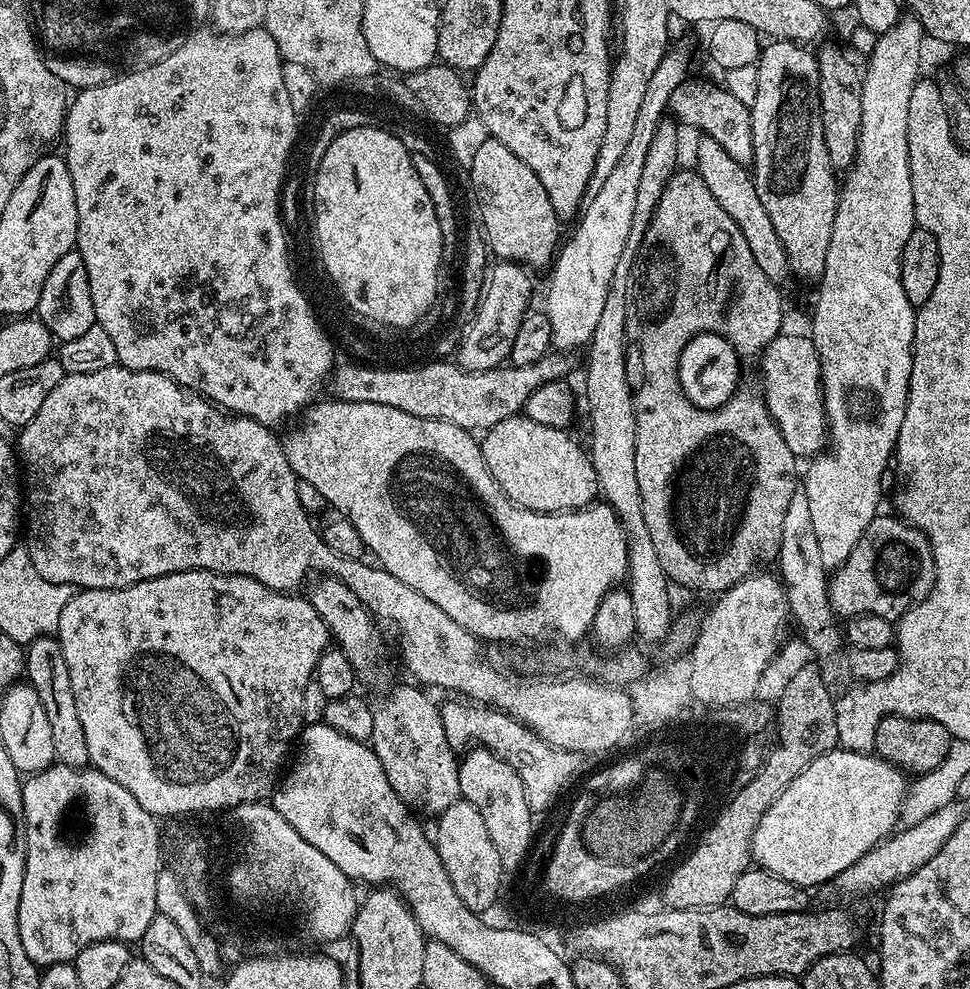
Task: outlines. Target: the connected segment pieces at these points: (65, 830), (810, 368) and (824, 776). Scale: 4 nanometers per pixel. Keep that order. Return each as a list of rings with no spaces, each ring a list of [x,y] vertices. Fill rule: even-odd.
[[[59,762],[47,768],[45,772],[37,772],[29,775],[22,784],[22,835],[24,838],[24,857],[26,866],[24,867],[24,877],[22,878],[22,898],[18,904],[18,934],[22,938],[22,950],[26,950],[26,958],[41,969],[49,968],[55,964],[70,964],[75,961],[86,946],[94,942],[106,942],[107,940],[120,940],[123,944],[131,945],[146,934],[146,926],[150,926],[152,919],[158,914],[154,893],[158,874],[162,867],[160,861],[160,832],[156,829],[157,817],[151,816],[142,806],[138,806],[138,798],[130,794],[114,778],[106,778],[106,774],[97,772],[95,768],[71,768],[69,764]]]
[[[811,335],[776,336],[765,346],[760,362],[764,371],[762,399],[786,438],[786,446],[797,458],[812,458],[823,452],[828,440],[828,419],[824,413],[824,387],[820,384],[820,359]]]
[[[833,750],[815,756],[810,766],[790,782],[782,798],[762,814],[752,835],[752,860],[760,863],[757,865],[763,871],[772,872],[802,888],[812,890],[815,884],[827,885],[842,870],[853,866],[876,844],[897,831],[909,785],[909,777],[901,769],[875,754]]]

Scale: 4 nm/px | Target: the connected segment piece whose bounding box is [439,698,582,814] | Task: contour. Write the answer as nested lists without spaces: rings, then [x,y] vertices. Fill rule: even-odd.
[[[460,698],[448,699],[452,700],[441,703],[439,707],[442,727],[446,732],[446,741],[449,746],[455,750],[468,750],[473,746],[489,748],[491,752],[498,754],[498,758],[502,758],[502,762],[506,762],[506,766],[514,766],[514,774],[518,774],[518,778],[522,778],[522,786],[526,790],[526,802],[534,814],[546,811],[559,798],[560,791],[579,774],[581,753],[567,752],[554,747],[553,744],[547,744],[538,733],[529,730],[522,721],[516,720],[504,712],[499,712],[497,708],[477,706],[475,703],[465,702]]]

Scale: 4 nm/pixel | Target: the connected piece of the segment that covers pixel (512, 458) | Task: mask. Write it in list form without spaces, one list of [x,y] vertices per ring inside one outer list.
[[[519,414],[485,431],[480,449],[494,482],[518,506],[535,512],[574,512],[593,503],[598,491],[592,458],[568,435],[565,430],[542,426]]]

